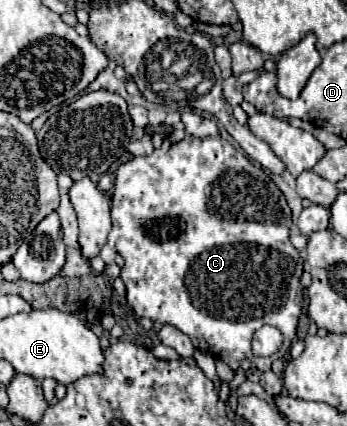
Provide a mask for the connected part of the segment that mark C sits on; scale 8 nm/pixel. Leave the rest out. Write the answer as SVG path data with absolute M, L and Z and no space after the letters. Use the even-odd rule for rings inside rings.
M185 135L181 141L169 141L169 137L167 137L165 143L159 149L155 149L151 155L133 157L129 163L125 163L117 169L117 179L115 179L115 187L113 187L113 195L111 195L111 217L113 217L113 229L109 235L109 243L113 243L117 253L125 259L125 265L121 267L121 279L127 287L127 303L131 305L131 309L137 317L149 317L153 321L161 321L163 325L177 327L179 331L189 335L189 339L193 341L193 345L199 351L207 351L209 355L225 361L231 369L239 369L243 359L253 359L253 363L257 365L259 371L269 371L271 363L275 359L283 359L283 355L289 351L289 347L295 339L297 323L299 323L301 309L303 309L305 289L301 285L301 273L303 273L305 261L303 261L301 253L289 241L291 209L287 207L287 201L285 201L283 193L279 191L279 187L271 181L271 177L261 167L255 167L245 155L237 153L235 147L231 143L227 143L225 139L221 139L219 135L205 137L205 139ZM279 253L285 255L285 263L277 261ZM263 325L277 327L283 333L283 345L275 355L255 359L251 353L251 339L253 339L253 333Z

